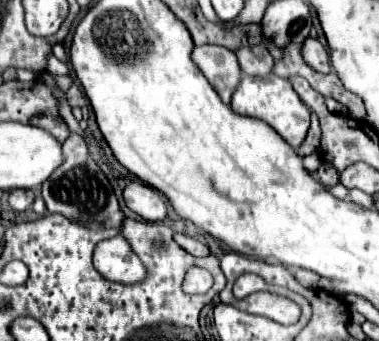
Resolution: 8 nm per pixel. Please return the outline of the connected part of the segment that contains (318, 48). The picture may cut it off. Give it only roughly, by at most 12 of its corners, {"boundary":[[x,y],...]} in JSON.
{"boundary":[[317,38],[303,44],[303,60],[311,68],[329,74],[329,54]]}

